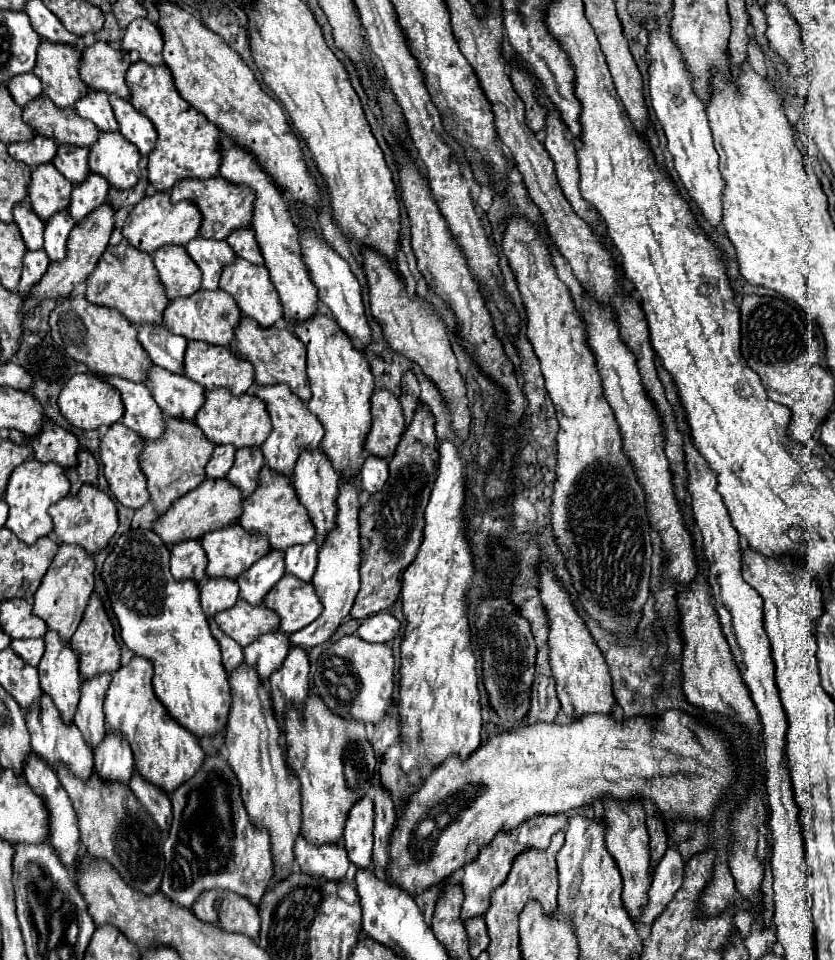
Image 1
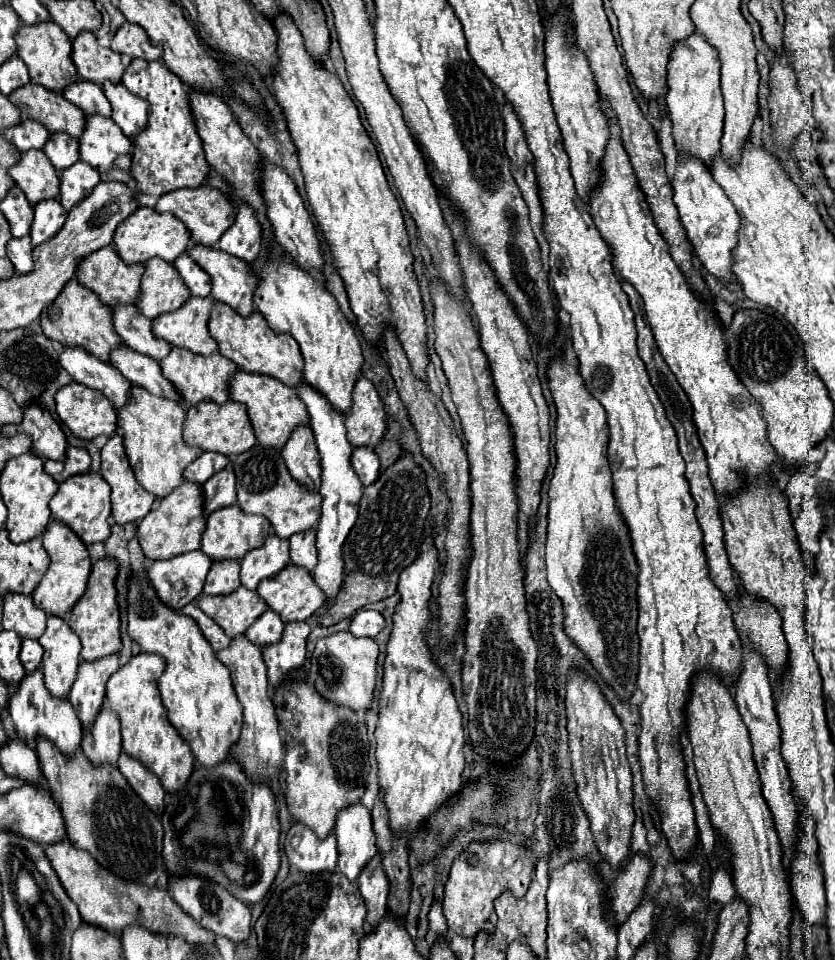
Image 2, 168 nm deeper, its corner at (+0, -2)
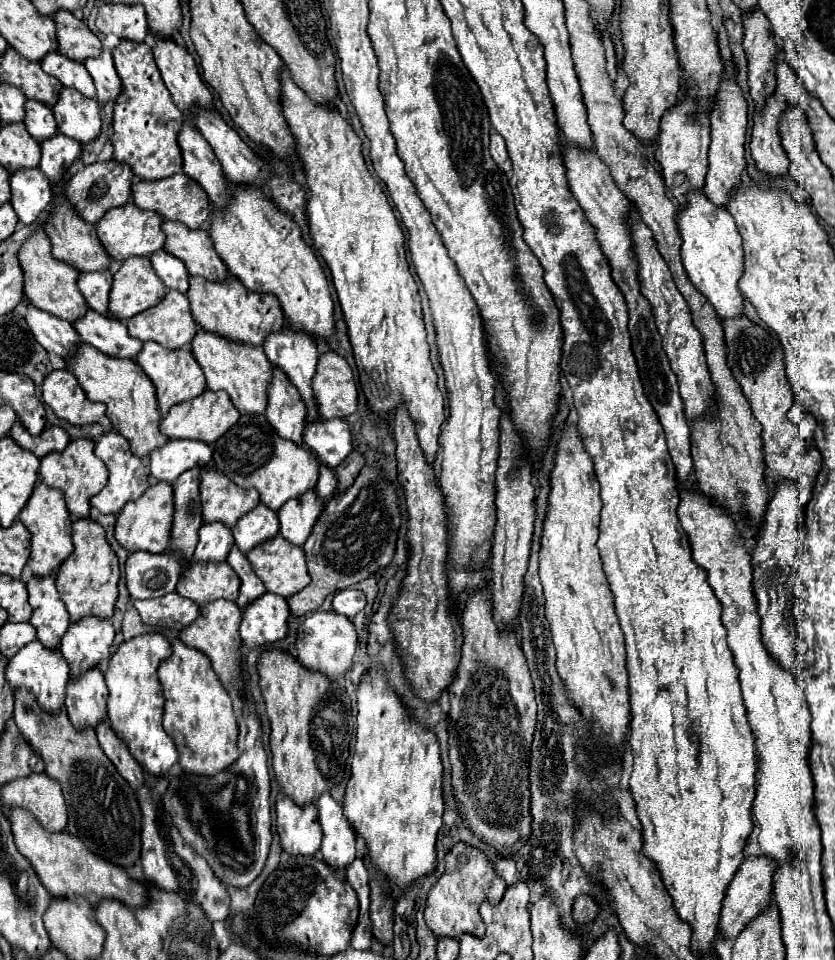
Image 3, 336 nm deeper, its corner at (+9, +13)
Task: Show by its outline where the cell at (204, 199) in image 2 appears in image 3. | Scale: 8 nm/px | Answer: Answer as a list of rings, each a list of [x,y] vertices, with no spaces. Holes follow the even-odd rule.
[[[176,173],[172,177],[158,179],[158,181],[136,181],[132,185],[132,195],[134,195],[134,203],[140,209],[156,211],[164,219],[180,221],[180,223],[188,225],[190,229],[200,229],[202,223],[210,217],[210,201],[208,201],[206,191],[184,173]]]

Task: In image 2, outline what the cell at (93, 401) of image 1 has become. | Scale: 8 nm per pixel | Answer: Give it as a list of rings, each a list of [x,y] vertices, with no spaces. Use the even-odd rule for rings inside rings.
[[[71,382],[59,388],[55,402],[57,416],[77,438],[93,440],[101,434],[109,436],[117,428],[113,404],[97,390]]]

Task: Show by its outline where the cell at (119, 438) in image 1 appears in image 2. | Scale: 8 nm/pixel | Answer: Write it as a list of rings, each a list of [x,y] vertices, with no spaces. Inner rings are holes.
[[[113,436],[101,450],[101,476],[111,486],[111,516],[115,524],[141,520],[153,506],[155,496],[145,492],[129,466],[123,438]]]

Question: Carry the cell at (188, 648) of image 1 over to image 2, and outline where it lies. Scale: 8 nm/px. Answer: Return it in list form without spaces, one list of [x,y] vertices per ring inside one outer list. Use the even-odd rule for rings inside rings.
[[[147,576],[131,578],[127,600],[131,638],[139,642],[141,652],[161,654],[167,660],[167,668],[159,678],[159,692],[167,708],[169,722],[189,744],[199,766],[213,768],[219,762],[225,762],[243,728],[243,708],[233,692],[229,670],[217,660],[215,650],[205,644],[205,636],[201,636],[193,618],[167,608],[157,598]]]

